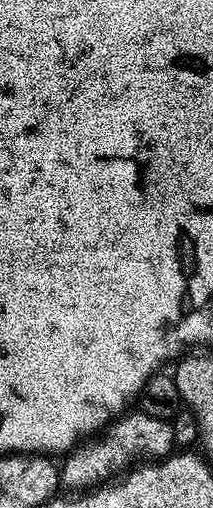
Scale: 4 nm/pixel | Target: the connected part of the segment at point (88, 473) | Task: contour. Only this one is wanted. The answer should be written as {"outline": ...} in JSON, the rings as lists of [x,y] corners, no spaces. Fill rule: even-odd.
{"outline":[[[131,409],[66,452],[64,459],[67,460],[62,460],[59,477],[64,488],[94,489],[126,472],[138,460],[135,459],[138,455],[147,455],[143,457],[158,461],[172,454],[175,446],[174,429],[170,422],[151,417],[140,409]]]}

